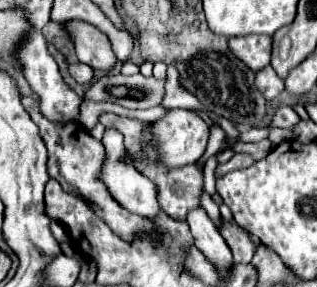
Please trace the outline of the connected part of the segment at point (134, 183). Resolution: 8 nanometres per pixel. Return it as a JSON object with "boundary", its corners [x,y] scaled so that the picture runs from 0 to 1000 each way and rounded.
{"boundary":[[[338,449],[325,470],[325,505],[338,519],[338,568],[325,582],[325,638],[338,645],[344,672],[382,707],[382,721],[394,721],[401,735],[445,749],[445,756],[495,756],[502,742],[514,742],[502,700],[495,700],[495,645],[483,631],[470,631],[457,610],[445,610],[432,589],[394,582],[388,568],[375,568],[375,540],[388,533],[388,470],[375,470],[369,449]]]}

